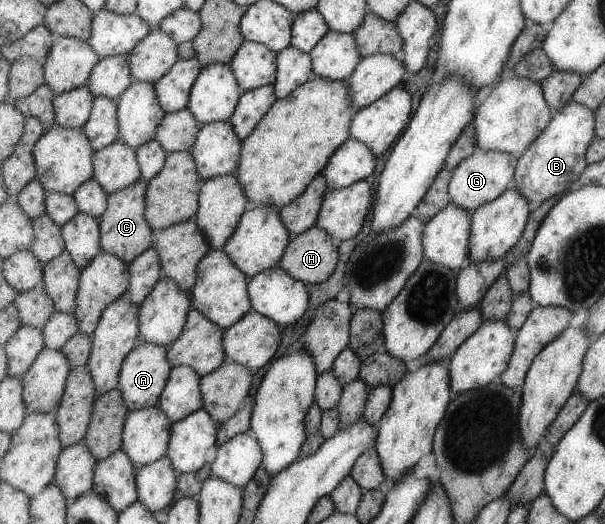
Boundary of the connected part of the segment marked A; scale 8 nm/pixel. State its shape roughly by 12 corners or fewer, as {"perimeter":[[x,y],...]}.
{"perimeter":[[144,342],[125,359],[130,411],[157,407],[172,374],[167,346]]}

